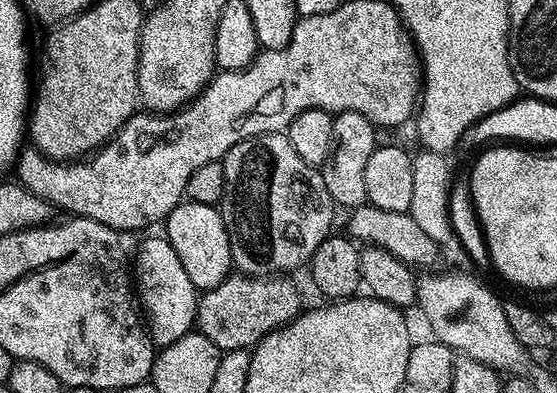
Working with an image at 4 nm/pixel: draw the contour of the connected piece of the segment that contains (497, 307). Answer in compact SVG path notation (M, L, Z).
M442 272L439 276L430 275L434 274L423 275L426 277L418 280L416 304L417 307L422 307L422 312L426 315L431 330L434 331L433 339L452 350L463 352L465 356L476 362L487 364L488 367L507 377L526 376L532 368L531 353L512 334L506 317L506 304L498 301L480 281L473 280L472 277L465 276L462 272Z

